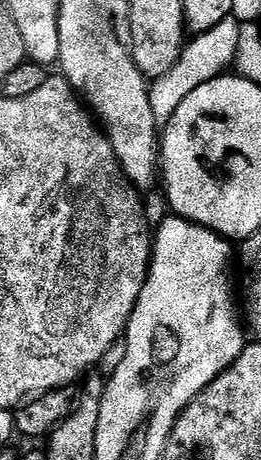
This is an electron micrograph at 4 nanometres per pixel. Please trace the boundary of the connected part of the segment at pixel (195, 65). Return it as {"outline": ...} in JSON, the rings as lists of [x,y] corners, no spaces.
{"outline":[[[231,16],[212,30],[195,35],[183,48],[176,66],[150,84],[149,101],[152,102],[153,114],[160,126],[165,126],[171,120],[177,107],[192,91],[223,75],[233,65],[237,43],[240,42],[239,26],[238,21]]]}

